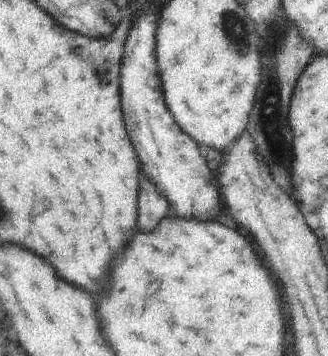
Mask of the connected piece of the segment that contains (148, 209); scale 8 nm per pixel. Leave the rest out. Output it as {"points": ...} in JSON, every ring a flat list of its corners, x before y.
{"points":[[139,174,139,218,137,218,137,226,143,232,153,232,163,218,167,218,171,214,169,206,165,204,165,200,159,196,159,192,155,192,153,184,147,180,147,176]]}

